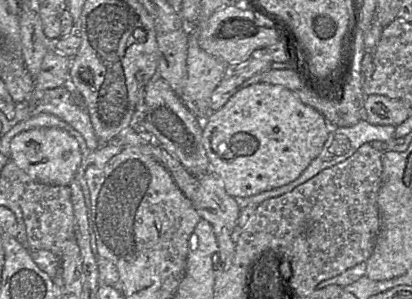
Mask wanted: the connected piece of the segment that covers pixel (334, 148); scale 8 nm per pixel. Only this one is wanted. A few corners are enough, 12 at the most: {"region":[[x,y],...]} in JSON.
{"region":[[361,119],[331,127],[320,154],[296,180],[237,199],[240,210],[259,205],[345,161],[365,143],[389,140],[391,125]]}

